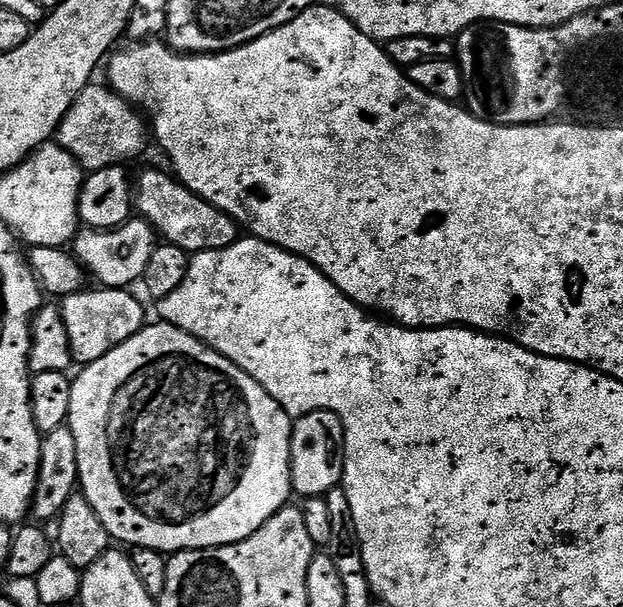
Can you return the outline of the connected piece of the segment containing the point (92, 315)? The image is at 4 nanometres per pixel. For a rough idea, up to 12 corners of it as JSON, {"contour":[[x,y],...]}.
{"contour":[[83,289],[59,304],[77,364],[146,326],[128,289]]}

